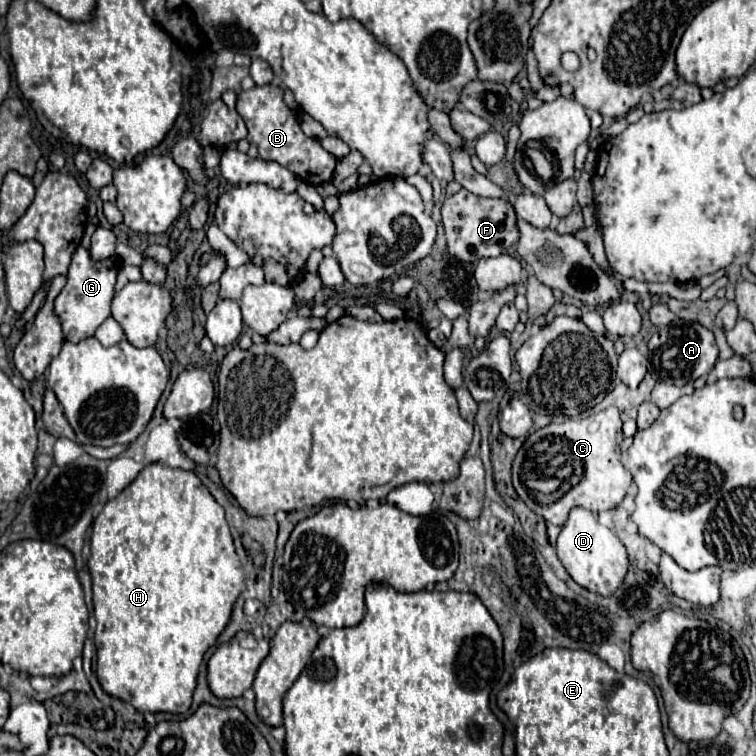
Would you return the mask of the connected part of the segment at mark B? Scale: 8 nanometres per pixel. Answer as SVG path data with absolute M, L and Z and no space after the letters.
M255 85L249 91L241 91L237 95L237 113L247 125L247 141L257 145L259 157L263 161L277 161L281 167L289 169L309 185L321 185L333 179L337 159L329 151L325 151L319 141L307 137L301 131L295 113L283 101L283 89L279 85Z

